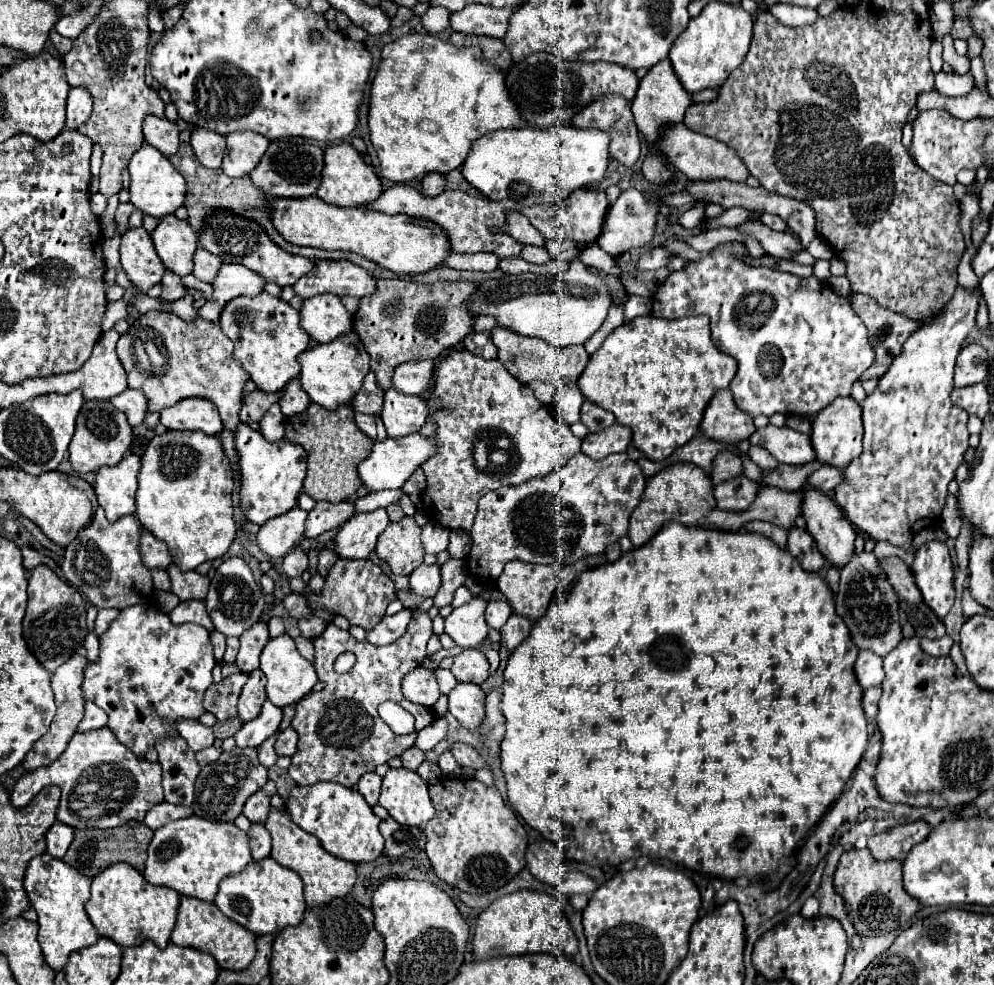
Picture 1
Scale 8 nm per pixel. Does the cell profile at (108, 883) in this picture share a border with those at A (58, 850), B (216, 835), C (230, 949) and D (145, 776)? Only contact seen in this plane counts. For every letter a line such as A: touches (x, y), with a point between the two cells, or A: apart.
A: apart
B: touches (160, 885)
C: touches (176, 918)
D: apart

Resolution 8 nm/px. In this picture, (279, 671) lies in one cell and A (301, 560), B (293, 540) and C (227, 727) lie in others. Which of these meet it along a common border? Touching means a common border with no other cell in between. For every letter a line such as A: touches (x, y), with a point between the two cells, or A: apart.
A: apart
B: apart
C: apart

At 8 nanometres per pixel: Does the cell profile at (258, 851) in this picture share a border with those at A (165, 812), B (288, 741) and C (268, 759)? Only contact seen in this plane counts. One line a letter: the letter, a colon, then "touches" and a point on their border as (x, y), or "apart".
A: apart
B: apart
C: apart

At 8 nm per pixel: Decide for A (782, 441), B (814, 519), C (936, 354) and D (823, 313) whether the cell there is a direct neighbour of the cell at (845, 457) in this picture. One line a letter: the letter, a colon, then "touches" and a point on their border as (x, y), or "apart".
A: touches (812, 446)
B: apart
C: touches (862, 439)
D: touches (829, 404)

